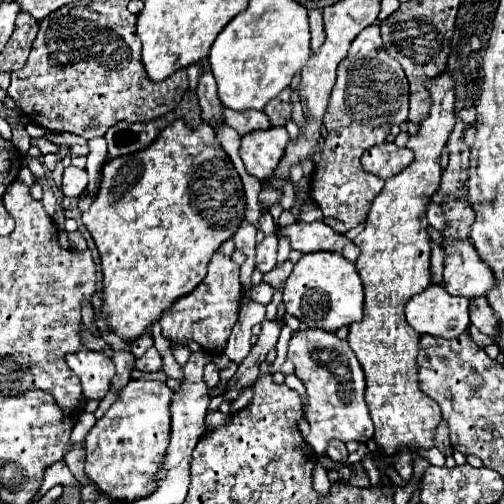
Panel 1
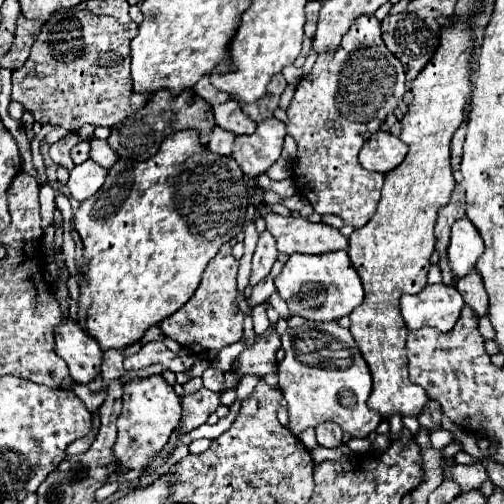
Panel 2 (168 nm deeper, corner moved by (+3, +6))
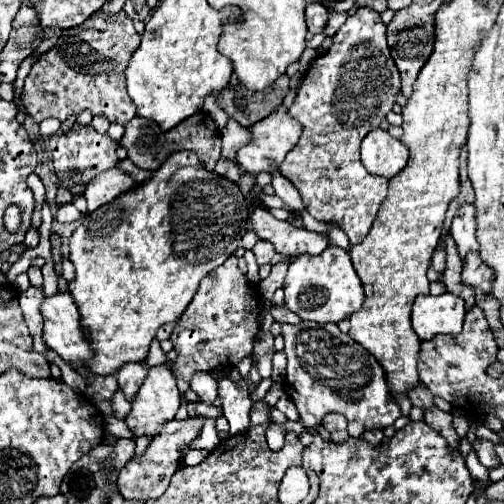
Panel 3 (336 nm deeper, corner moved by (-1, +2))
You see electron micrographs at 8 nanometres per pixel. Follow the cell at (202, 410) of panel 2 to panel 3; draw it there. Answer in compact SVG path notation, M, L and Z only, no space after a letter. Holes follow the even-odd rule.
M203 415L187 417L183 421L175 419L175 421L167 423L163 433L159 433L159 437L155 437L151 441L145 455L141 459L131 459L123 467L123 471L119 473L119 491L121 491L121 495L129 501L147 501L147 499L157 499L159 495L163 495L163 491L167 489L167 485L171 481L171 475L179 467L179 459L181 459L179 449L183 445L189 445L193 439L199 437L199 433L203 429L203 423L205 423Z

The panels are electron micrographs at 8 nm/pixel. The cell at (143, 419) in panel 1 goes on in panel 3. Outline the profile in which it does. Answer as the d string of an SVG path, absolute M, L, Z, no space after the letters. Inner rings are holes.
M157 365L151 367L139 393L133 399L133 409L127 415L125 423L133 433L133 439L139 437L155 437L161 433L163 425L167 425L169 421L175 419L175 413L179 411L179 389L177 389L177 381L173 377L173 373L165 367L165 365Z

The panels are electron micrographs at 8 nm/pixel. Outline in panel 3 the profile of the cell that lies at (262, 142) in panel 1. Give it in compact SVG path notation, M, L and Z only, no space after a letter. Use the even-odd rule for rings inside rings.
M279 107L277 111L273 111L269 117L265 117L263 121L255 123L251 127L251 133L253 133L253 139L239 149L235 161L239 163L239 167L245 171L245 173L251 173L251 175L257 175L261 171L265 173L273 173L279 169L279 165L283 163L285 159L285 153L291 151L295 147L295 143L299 141L299 135L301 135L301 125L291 119L287 115L287 109L285 107Z

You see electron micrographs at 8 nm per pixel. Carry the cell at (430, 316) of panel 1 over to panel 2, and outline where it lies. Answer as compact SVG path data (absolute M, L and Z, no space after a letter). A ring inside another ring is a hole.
M427 285L417 295L401 297L401 313L411 331L421 327L435 327L451 331L463 309L461 293L451 285Z

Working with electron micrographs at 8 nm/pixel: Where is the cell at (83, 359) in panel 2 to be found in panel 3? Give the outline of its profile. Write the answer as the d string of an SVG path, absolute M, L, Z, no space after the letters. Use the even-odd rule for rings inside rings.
M57 293L53 297L45 297L41 313L45 319L43 333L47 347L57 351L67 365L75 369L87 369L87 363L93 359L95 351L85 341L81 317L71 295Z

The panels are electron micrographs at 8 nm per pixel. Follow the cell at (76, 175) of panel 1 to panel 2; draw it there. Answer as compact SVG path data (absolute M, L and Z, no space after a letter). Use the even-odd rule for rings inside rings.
M85 161L83 165L77 165L71 171L69 183L67 183L71 197L81 203L81 201L89 199L91 195L95 195L95 191L105 183L107 171L109 169L97 165L95 161Z

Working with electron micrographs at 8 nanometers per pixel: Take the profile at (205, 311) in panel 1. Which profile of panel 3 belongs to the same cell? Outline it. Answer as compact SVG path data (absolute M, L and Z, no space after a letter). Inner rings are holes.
M231 255L221 267L203 277L191 305L175 323L171 343L179 357L165 365L169 365L179 381L189 381L195 371L215 371L217 367L235 365L253 351L253 343L259 333L257 323L259 303L249 289L247 277L237 267L237 257Z

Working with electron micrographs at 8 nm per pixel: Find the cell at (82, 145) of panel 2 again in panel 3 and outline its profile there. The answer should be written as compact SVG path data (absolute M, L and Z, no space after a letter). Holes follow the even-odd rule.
M73 125L67 135L53 135L51 137L51 155L53 155L53 165L55 173L59 175L59 185L67 187L73 195L83 193L85 185L101 171L115 167L117 163L117 143L111 141L107 135L97 133L91 125Z

